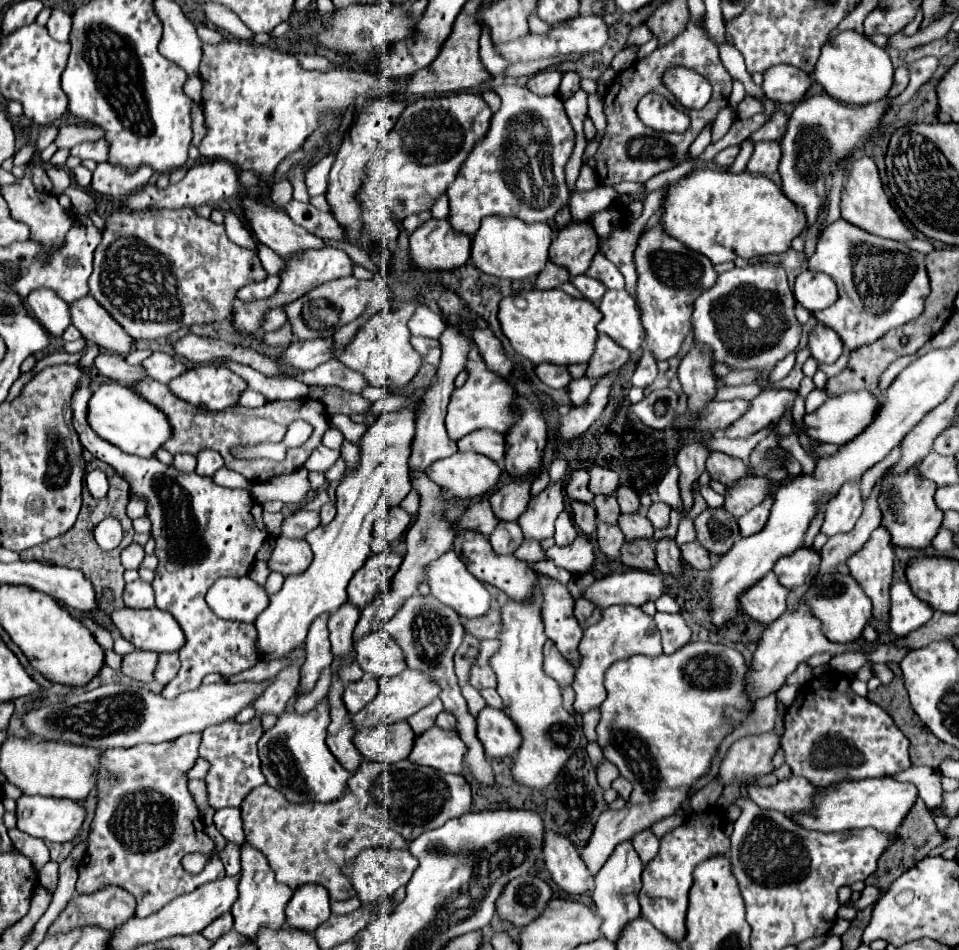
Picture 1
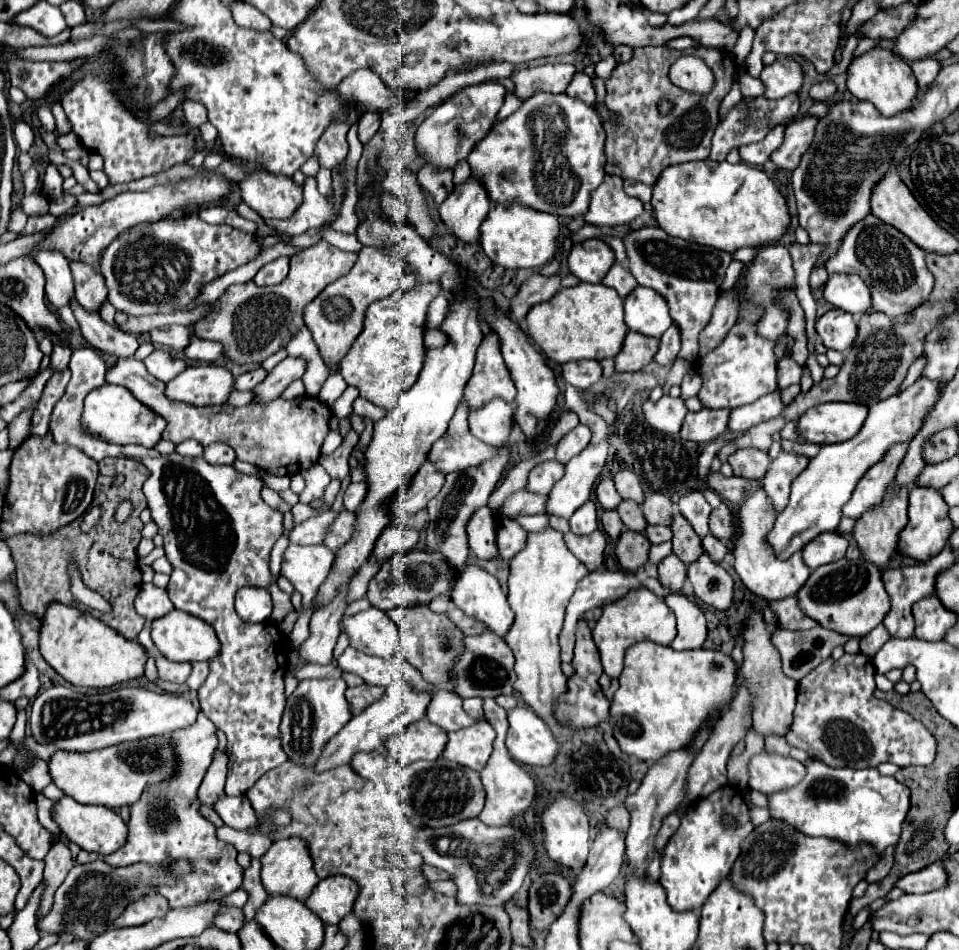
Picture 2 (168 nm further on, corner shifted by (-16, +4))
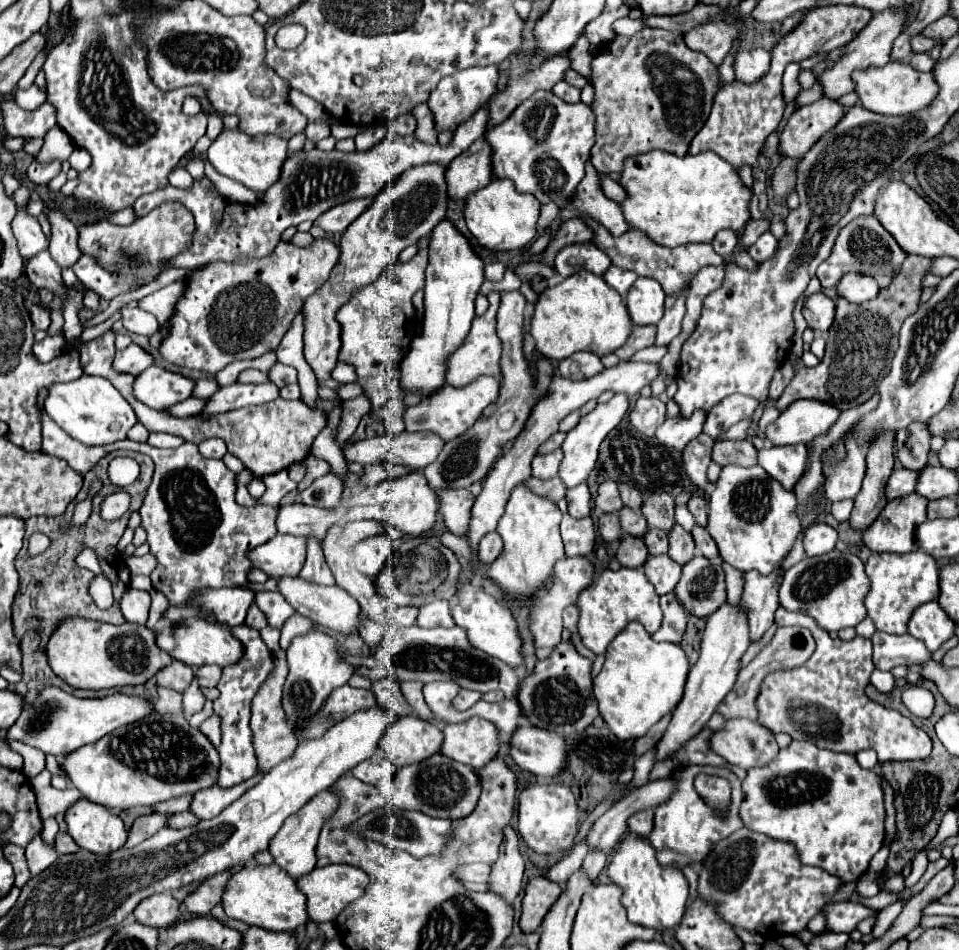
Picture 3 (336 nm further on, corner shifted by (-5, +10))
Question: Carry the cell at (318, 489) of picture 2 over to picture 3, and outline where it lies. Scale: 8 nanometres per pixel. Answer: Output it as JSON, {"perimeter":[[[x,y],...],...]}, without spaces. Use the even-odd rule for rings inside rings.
{"perimeter":[[[283,472],[263,476],[263,482],[267,486],[267,492],[259,498],[259,502],[261,504],[271,504],[271,506],[277,506],[287,492],[297,488],[297,484],[293,480],[283,480]]]}

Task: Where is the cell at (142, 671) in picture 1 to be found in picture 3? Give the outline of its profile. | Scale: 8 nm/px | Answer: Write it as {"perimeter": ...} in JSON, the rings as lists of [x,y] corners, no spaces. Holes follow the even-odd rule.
{"perimeter":[[[173,660],[171,664],[163,666],[155,674],[155,680],[157,680],[159,686],[165,686],[165,688],[171,688],[171,690],[177,690],[177,692],[183,692],[185,688],[189,688],[189,684],[193,680],[193,668],[191,666],[185,666],[183,662]]]}

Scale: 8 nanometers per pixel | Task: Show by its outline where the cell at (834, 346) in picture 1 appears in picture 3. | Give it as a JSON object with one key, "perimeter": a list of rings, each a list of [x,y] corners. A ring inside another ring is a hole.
{"perimeter":[[[817,292],[805,300],[803,316],[811,330],[827,332],[835,320],[835,300],[831,300],[823,292]]]}

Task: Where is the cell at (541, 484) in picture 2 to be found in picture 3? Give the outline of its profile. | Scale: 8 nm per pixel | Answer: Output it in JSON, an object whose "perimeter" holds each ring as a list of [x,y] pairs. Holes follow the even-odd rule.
{"perimeter":[[[555,450],[551,454],[537,454],[533,458],[533,476],[541,480],[549,480],[557,476],[559,462],[561,462],[561,450]]]}

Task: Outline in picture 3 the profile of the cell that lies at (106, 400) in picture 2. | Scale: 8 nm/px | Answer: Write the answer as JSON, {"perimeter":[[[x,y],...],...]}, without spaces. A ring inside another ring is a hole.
{"perimeter":[[[87,374],[69,384],[53,384],[45,400],[45,410],[61,430],[83,444],[111,444],[115,440],[125,440],[127,432],[137,424],[131,404],[115,390],[115,386],[105,378]]]}

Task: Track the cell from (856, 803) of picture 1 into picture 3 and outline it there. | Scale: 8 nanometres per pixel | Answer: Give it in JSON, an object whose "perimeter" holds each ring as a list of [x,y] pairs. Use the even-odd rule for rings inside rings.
{"perimeter":[[[793,740],[789,748],[779,750],[777,762],[747,772],[743,794],[741,818],[747,828],[763,832],[775,840],[795,844],[803,864],[825,868],[843,882],[855,882],[883,846],[885,806],[881,776],[875,770],[861,768],[853,754],[835,754],[831,750],[817,748],[813,742]]]}

